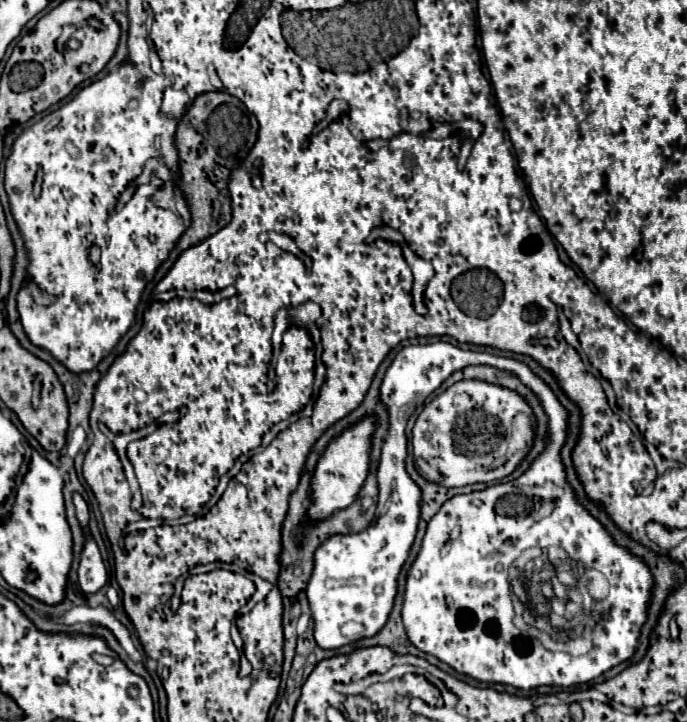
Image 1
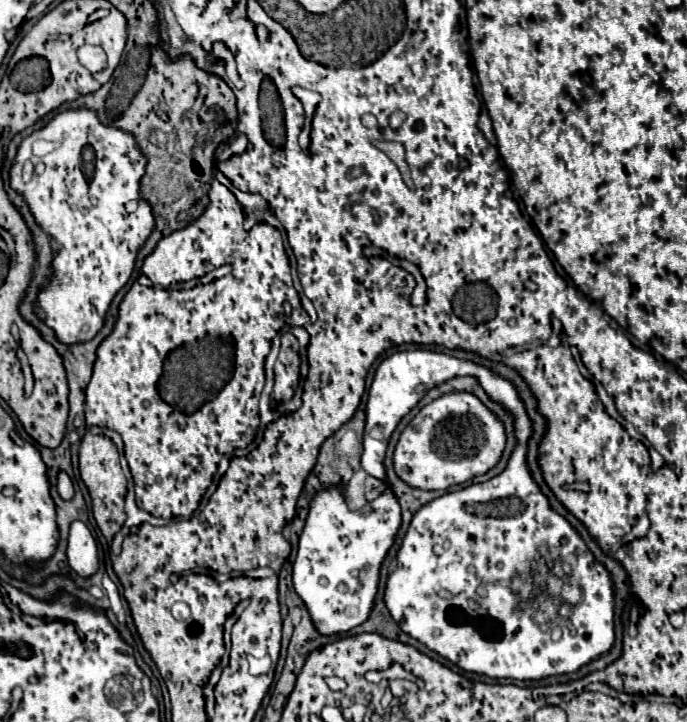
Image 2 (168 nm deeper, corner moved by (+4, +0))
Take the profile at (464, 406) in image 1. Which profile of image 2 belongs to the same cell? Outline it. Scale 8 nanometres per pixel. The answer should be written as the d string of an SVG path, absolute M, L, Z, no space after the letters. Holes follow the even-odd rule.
M448 392L426 404L404 428L394 450L396 474L414 488L446 490L484 476L494 468L506 448L506 430L472 392Z

